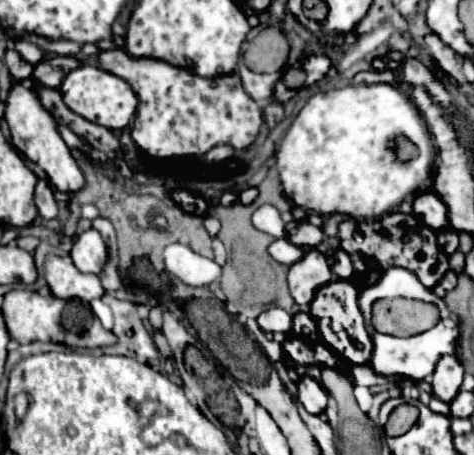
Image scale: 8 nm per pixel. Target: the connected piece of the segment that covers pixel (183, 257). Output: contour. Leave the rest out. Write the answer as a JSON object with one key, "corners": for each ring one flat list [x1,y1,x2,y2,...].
{"corners":[[172,243,164,249,164,263,168,273,190,287,208,287,210,283,218,281,222,273,216,261,194,253,182,243]]}

